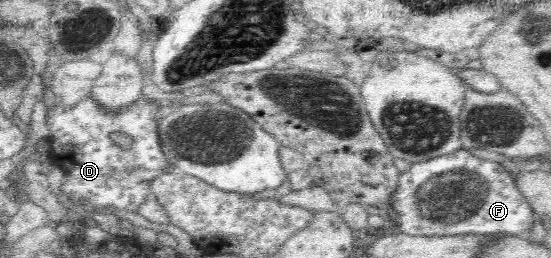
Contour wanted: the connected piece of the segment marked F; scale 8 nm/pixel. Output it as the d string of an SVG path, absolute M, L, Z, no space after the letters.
M463 148L431 160L411 163L409 170L398 177L390 208L393 209L391 213L395 213L399 234L424 238L471 234L497 236L499 233L522 236L531 233L533 223L533 211L516 188L512 174L499 163L479 159Z

